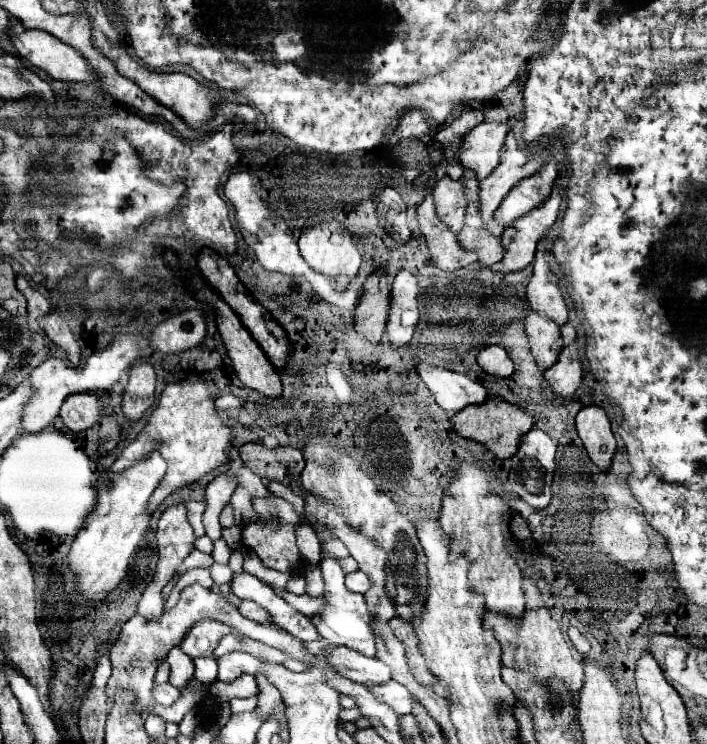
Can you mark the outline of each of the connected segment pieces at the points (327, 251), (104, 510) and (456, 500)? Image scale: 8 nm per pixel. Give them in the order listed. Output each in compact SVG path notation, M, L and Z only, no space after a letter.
M338 220L320 222L320 224L314 224L314 226L302 228L298 246L300 246L302 258L316 272L326 274L326 276L334 276L334 280L338 282L338 288L344 288L350 282L350 278L354 278L358 274L358 268L360 268L360 262L362 262L362 254L360 254L360 248L358 248L358 236L352 234Z
M154 450L146 460L138 460L130 468L122 472L104 470L98 480L96 506L86 516L84 528L74 538L74 544L68 554L68 564L72 572L76 572L80 592L88 600L104 600L104 596L114 590L126 574L128 560L134 554L140 538L144 536L150 514L148 514L148 498L160 484L166 472L166 462L158 450Z
M462 460L442 494L440 522L444 526L444 532L452 540L450 550L454 556L458 552L470 558L472 566L468 584L472 590L486 596L486 606L492 612L504 612L508 616L520 618L524 612L522 570L516 558L508 552L508 542L502 534L504 512L506 500L492 490L488 472L470 460Z

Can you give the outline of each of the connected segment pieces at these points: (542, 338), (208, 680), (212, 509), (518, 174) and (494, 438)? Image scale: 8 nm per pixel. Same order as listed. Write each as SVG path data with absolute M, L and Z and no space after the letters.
M530 312L526 318L526 334L540 370L550 368L564 346L560 326L554 320L540 316L538 312Z
M194 658L194 676L204 682L204 684L212 684L216 680L216 660L214 658Z
M218 474L208 486L206 486L206 512L204 512L204 526L206 526L206 534L212 540L220 538L220 522L218 516L224 508L224 504L230 500L232 490L236 486L236 478L228 478L228 474Z
M508 132L506 144L502 148L502 158L496 170L480 182L480 212L484 218L484 226L490 234L500 236L504 226L494 222L494 212L500 206L502 198L512 190L512 186L538 172L544 166L542 152L526 152L516 142L516 136Z
M490 396L486 402L478 406L466 406L456 416L452 416L452 426L462 438L470 438L484 444L498 458L510 458L518 450L522 436L534 428L534 418L520 406L510 404L498 396Z

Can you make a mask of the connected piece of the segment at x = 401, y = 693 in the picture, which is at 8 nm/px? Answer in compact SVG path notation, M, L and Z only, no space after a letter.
M396 680L388 682L388 684L380 684L380 686L368 686L368 690L378 698L384 700L388 706L392 706L400 716L404 714L412 714L414 710L414 696Z

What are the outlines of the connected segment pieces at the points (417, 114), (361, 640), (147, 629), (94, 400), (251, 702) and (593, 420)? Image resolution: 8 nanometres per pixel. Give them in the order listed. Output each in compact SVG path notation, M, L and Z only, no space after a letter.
M408 110L408 112L402 116L398 128L394 130L392 144L396 144L396 142L402 140L402 138L412 138L412 136L418 136L418 138L420 138L420 134L422 134L424 130L428 130L428 124L426 124L422 112L420 112L420 110Z
M324 558L320 564L320 570L324 574L324 582L326 582L326 590L324 590L324 598L326 598L326 606L318 612L318 616L312 618L312 622L316 624L318 632L322 638L326 638L330 644L334 646L348 646L368 658L376 656L376 632L372 628L372 614L366 610L366 600L362 594L352 594L346 590L344 586L344 570L340 568L336 558Z
M190 584L180 592L180 600L178 604L170 610L164 612L164 616L160 620L146 620L139 614L135 614L128 622L122 624L120 634L116 638L116 642L110 648L110 662L112 662L112 676L108 680L106 686L106 694L112 700L112 696L116 694L118 688L122 690L130 690L136 694L136 704L134 708L138 712L144 712L148 702L152 700L152 684L154 684L154 674L158 668L158 662L162 658L166 658L168 650L174 646L180 646L186 630L200 618L214 618L220 620L232 628L238 630L238 622L252 622L240 616L238 608L224 602L218 594L214 594L212 590L202 588L200 584Z
M94 392L74 394L74 396L68 396L68 400L64 402L60 416L72 432L84 432L98 424L102 416L102 408L104 408L102 398Z
M256 696L228 700L228 704L230 704L230 710L232 710L232 712L246 712L246 710L254 710L254 708L256 708Z
M584 406L576 414L576 430L582 438L592 462L600 468L608 468L616 452L616 438L610 430L610 420L600 406Z

